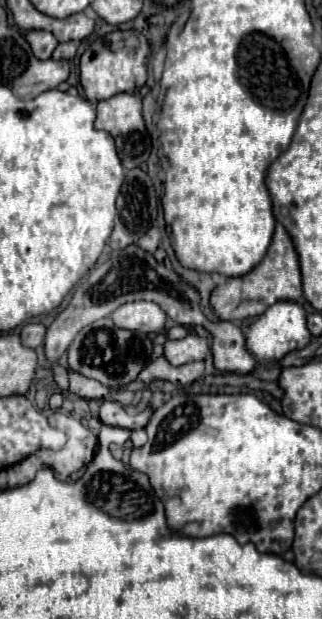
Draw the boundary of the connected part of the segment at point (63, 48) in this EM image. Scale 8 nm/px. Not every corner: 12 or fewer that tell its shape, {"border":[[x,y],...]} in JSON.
{"border":[[77,41],[59,43],[53,59],[73,59]]}

